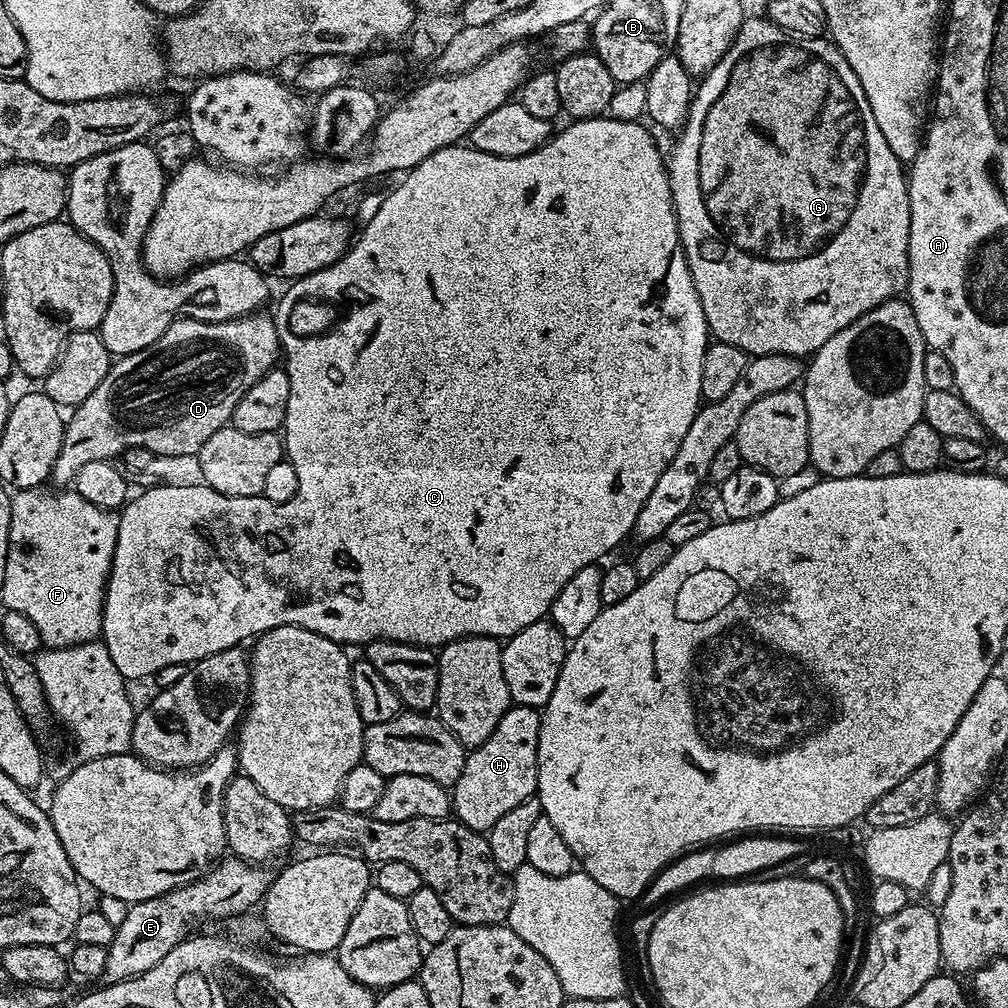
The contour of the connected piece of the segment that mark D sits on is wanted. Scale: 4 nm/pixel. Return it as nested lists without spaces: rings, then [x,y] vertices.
[[[244,315],[235,320],[214,322],[177,318],[154,346],[119,357],[106,378],[98,382],[98,390],[94,390],[94,394],[90,394],[90,398],[67,417],[62,450],[58,450],[51,479],[57,480],[60,486],[71,485],[86,462],[120,458],[128,448],[145,448],[157,456],[197,455],[206,438],[231,421],[246,390],[258,383],[271,368],[277,367],[279,360],[276,359],[281,359],[276,321],[271,315],[262,315]]]

